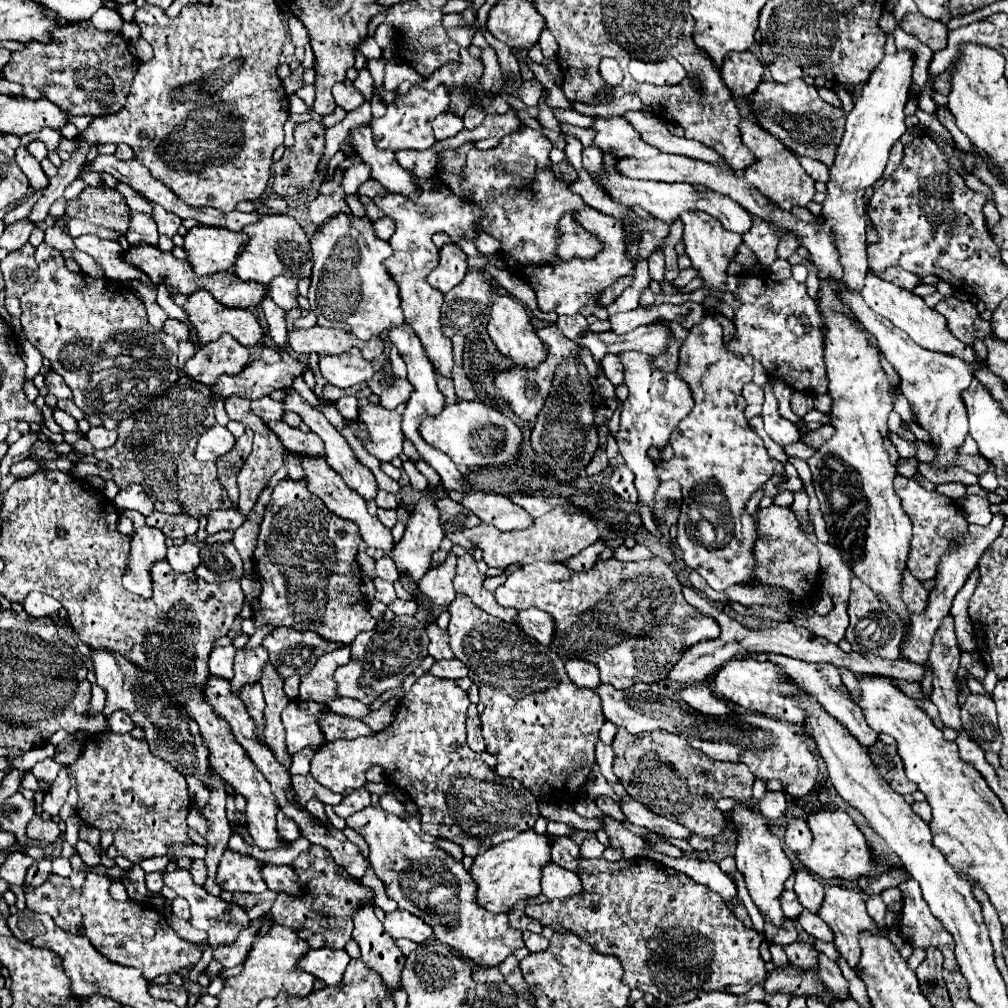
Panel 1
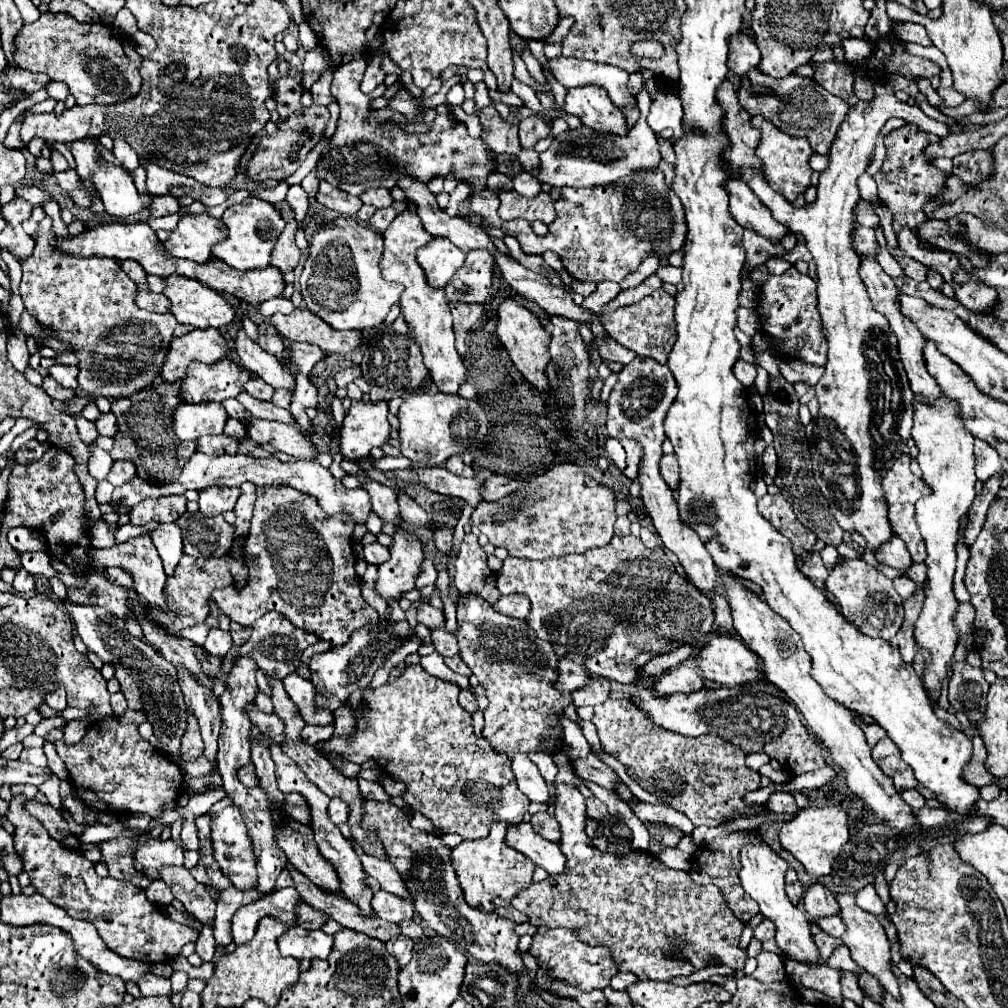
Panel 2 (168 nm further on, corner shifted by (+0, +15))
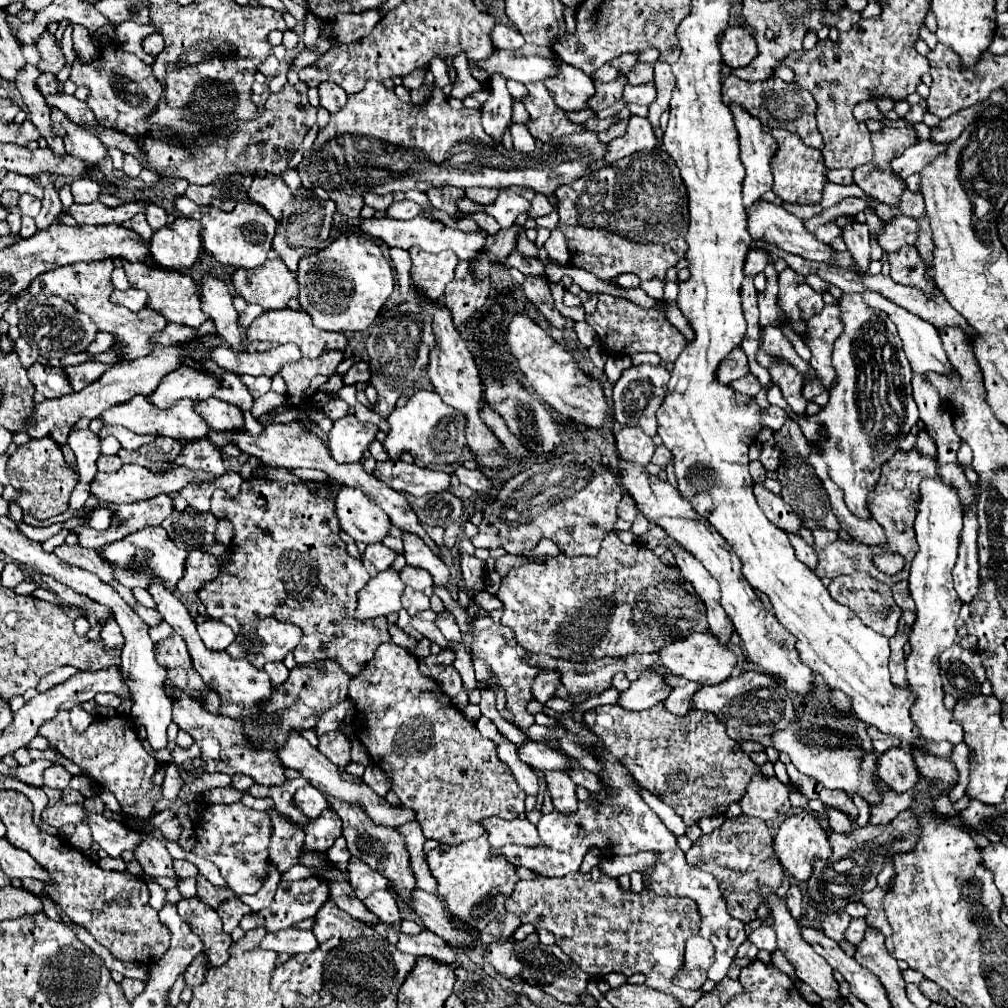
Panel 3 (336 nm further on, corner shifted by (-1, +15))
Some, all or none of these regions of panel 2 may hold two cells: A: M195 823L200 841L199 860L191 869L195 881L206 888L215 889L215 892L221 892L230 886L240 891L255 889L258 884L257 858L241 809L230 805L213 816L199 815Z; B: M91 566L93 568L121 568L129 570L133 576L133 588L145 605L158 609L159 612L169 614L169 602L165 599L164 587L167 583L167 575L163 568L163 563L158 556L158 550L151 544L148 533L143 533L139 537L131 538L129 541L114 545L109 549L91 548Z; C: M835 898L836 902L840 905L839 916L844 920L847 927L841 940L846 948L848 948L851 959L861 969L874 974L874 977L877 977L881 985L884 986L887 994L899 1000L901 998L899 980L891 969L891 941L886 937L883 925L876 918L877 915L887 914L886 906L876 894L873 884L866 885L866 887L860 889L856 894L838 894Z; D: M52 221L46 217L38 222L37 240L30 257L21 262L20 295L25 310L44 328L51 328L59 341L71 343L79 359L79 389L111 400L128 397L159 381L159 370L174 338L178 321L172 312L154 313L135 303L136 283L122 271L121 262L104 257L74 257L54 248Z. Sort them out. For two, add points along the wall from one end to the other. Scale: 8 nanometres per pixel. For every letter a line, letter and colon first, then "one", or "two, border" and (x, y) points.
A: two, border (212, 816), (209, 823), (212, 855), (219, 870), (229, 880), (231, 885)
B: one
C: two, border (855, 894), (855, 902), (875, 916)
D: one

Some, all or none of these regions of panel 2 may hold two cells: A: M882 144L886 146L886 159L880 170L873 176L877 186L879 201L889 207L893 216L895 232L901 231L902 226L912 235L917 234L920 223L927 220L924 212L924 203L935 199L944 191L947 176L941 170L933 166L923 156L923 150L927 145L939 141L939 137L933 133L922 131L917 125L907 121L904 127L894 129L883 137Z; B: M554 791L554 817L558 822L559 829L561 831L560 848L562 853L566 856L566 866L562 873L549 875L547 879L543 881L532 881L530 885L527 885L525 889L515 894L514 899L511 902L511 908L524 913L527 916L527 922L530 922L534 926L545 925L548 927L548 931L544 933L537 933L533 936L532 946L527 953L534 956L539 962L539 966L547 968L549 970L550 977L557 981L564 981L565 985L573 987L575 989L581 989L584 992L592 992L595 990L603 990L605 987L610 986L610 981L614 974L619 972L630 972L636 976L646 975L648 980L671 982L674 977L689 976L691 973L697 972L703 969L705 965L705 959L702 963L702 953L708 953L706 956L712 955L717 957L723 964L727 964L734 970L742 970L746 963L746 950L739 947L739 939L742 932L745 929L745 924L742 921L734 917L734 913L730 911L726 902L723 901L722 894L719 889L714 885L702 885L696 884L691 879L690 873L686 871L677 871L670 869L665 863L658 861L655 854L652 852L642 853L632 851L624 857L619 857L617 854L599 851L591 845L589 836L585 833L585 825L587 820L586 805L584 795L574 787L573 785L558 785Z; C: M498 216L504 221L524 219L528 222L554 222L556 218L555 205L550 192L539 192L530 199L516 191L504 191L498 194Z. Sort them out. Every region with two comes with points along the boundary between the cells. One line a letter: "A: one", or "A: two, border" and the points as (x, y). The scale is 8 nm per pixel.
A: one
B: two, border (548, 928), (568, 927), (583, 942), (593, 946), (605, 946), (618, 972)
C: one

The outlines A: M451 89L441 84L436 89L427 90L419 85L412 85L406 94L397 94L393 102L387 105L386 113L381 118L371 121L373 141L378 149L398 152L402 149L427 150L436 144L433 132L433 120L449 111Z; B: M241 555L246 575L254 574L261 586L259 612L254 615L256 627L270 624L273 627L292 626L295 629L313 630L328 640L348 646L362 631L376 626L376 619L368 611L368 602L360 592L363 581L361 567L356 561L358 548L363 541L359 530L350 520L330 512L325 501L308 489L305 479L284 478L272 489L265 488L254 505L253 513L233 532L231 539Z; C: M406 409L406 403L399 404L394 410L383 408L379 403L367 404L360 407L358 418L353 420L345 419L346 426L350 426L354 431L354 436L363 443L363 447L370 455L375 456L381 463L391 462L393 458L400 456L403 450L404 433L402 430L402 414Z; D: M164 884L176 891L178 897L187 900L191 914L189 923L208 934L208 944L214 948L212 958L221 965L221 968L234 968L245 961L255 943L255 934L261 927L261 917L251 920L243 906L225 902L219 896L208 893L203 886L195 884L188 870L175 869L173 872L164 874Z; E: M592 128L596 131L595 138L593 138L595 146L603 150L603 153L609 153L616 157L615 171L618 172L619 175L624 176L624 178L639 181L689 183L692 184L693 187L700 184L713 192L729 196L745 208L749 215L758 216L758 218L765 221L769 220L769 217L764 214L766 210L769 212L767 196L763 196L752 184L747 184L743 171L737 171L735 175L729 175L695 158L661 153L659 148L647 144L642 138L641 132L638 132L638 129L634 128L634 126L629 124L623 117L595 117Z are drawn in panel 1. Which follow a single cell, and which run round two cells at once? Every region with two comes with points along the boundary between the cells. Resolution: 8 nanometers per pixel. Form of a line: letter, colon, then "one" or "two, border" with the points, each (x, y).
A: one
B: two, border (273, 489), (257, 531), (256, 546), (252, 554), (254, 573)
C: two, border (357, 419), (365, 425), (369, 434), (370, 438), (363, 443)
D: two, border (252, 920), (234, 941), (220, 944), (214, 948)
E: two, border (660, 152), (649, 158), (638, 159), (628, 156), (618, 156), (616, 158)

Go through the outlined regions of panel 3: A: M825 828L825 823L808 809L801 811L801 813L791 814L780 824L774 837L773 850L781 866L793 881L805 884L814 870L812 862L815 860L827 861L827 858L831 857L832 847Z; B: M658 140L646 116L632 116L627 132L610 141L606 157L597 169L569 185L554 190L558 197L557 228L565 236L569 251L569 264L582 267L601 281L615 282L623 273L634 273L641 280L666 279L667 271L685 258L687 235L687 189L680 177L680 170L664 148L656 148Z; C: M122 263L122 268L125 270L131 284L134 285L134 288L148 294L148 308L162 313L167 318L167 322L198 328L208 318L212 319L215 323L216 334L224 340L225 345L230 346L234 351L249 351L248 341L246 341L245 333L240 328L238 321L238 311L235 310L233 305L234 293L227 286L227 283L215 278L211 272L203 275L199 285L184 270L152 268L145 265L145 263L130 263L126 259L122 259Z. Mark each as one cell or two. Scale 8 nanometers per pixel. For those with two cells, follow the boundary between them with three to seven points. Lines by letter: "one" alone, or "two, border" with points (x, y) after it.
A: one
B: two, border (655, 148), (635, 150), (611, 164), (604, 167), (599, 166)
C: two, border (200, 285), (198, 289), (199, 306), (208, 317)

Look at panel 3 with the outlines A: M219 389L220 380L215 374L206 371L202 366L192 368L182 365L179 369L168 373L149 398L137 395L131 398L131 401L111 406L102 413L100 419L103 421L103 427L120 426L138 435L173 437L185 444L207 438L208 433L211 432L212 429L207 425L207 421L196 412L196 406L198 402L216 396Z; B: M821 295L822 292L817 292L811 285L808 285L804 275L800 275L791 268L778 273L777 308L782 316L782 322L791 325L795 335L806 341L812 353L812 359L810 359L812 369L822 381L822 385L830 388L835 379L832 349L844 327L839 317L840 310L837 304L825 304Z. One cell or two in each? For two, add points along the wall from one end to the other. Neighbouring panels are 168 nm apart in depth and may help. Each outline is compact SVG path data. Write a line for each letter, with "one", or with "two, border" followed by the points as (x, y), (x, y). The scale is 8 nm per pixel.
A: two, border (147, 399), (159, 408), (170, 406), (181, 398), (191, 398), (197, 402)
B: two, border (825, 304), (820, 311), (808, 320), (806, 325), (807, 337), (805, 340)

